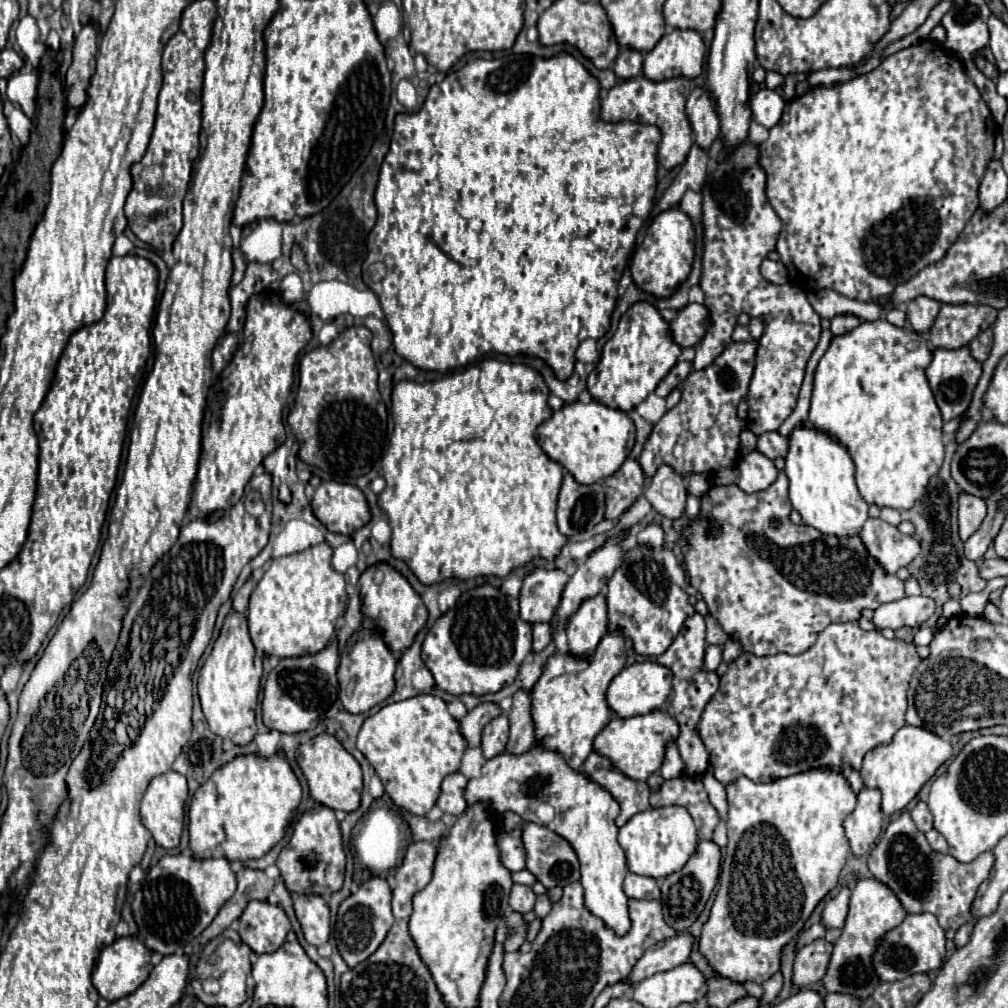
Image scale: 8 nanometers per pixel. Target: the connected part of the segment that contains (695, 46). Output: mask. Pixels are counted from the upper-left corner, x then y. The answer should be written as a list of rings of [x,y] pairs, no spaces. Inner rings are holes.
[[[669,30],[653,50],[645,54],[643,70],[649,80],[667,80],[675,76],[697,78],[703,72],[705,44],[695,30]]]

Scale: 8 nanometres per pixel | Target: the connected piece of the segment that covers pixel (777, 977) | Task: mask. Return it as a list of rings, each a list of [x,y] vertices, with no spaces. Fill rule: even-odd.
[[[781,972],[773,974],[769,980],[765,980],[761,984],[761,988],[763,988],[763,996],[760,999],[761,1006],[773,1002],[777,998],[777,994],[781,992],[781,988],[783,988],[783,974]]]

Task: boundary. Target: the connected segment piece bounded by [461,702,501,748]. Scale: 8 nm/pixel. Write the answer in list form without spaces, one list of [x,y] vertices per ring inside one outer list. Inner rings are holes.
[[[483,702],[475,706],[463,720],[461,720],[461,732],[467,738],[471,748],[481,746],[481,732],[483,728],[501,714],[501,708],[493,702]]]

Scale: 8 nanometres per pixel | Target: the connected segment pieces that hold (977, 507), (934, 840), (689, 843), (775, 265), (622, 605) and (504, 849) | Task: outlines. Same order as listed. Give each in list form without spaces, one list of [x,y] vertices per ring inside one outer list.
[[[967,492],[959,494],[959,536],[967,540],[983,522],[983,514],[987,514],[985,500],[971,496]]]
[[[929,830],[925,836],[927,836],[929,846],[931,846],[935,852],[943,852],[943,854],[947,852],[947,848],[949,848],[949,846],[947,846],[947,840],[945,840],[937,830]]]
[[[683,806],[649,808],[635,814],[623,828],[619,828],[619,844],[627,854],[627,866],[631,872],[651,878],[665,878],[667,874],[681,870],[687,858],[695,852],[697,828]]]
[[[769,258],[763,260],[761,274],[771,284],[785,284],[787,282],[787,270],[785,270],[785,266],[781,262],[773,262]]]
[[[645,546],[627,550],[623,564],[607,584],[609,630],[623,630],[623,634],[633,640],[637,654],[661,656],[679,634],[683,622],[695,614],[685,588],[687,580],[683,564],[671,550],[653,550]]]
[[[513,828],[511,832],[503,832],[497,838],[497,844],[501,850],[501,862],[511,872],[525,868],[525,848],[521,842],[521,832],[523,828]]]

